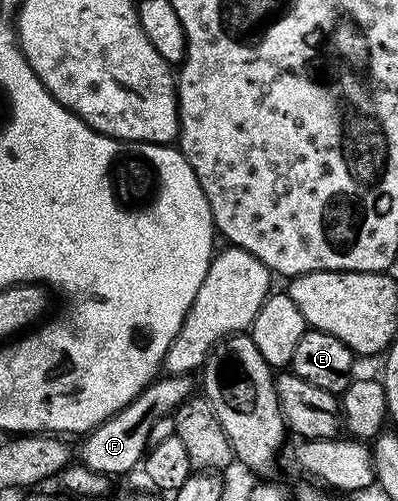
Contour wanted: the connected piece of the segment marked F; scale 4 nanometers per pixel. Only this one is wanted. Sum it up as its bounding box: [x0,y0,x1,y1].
[81,375,196,479]

